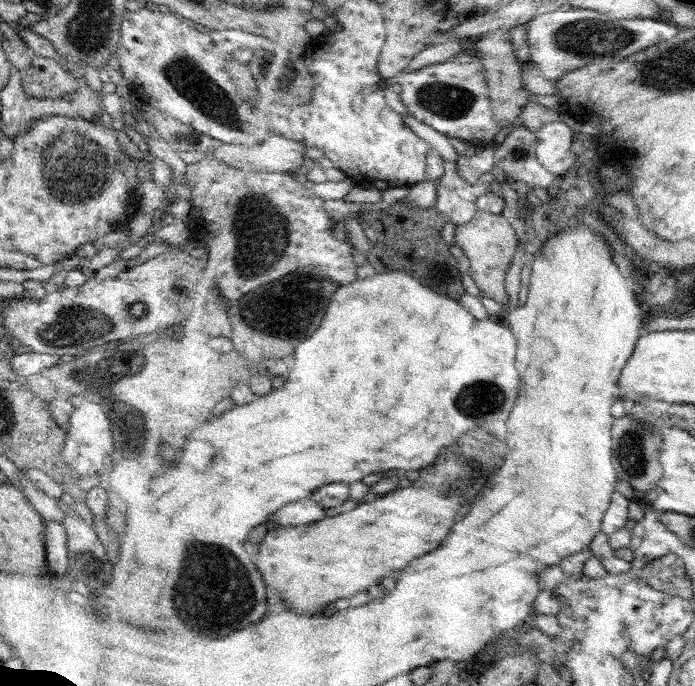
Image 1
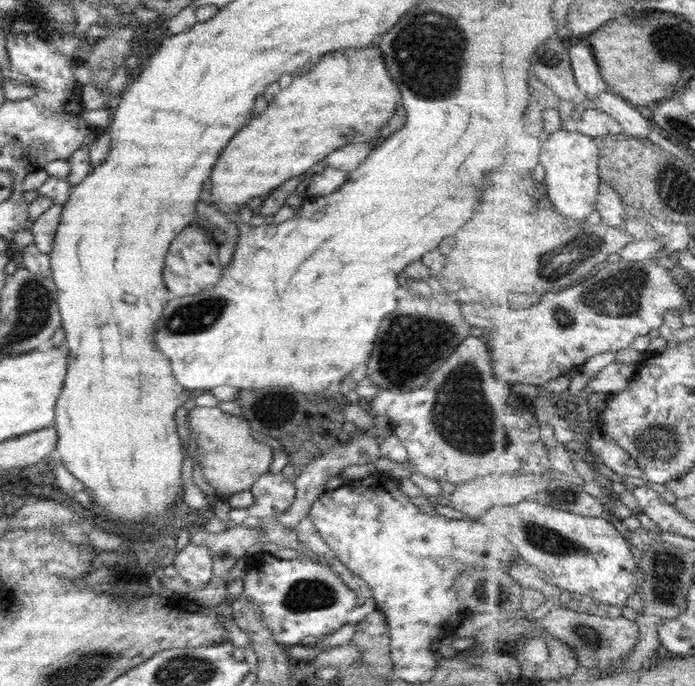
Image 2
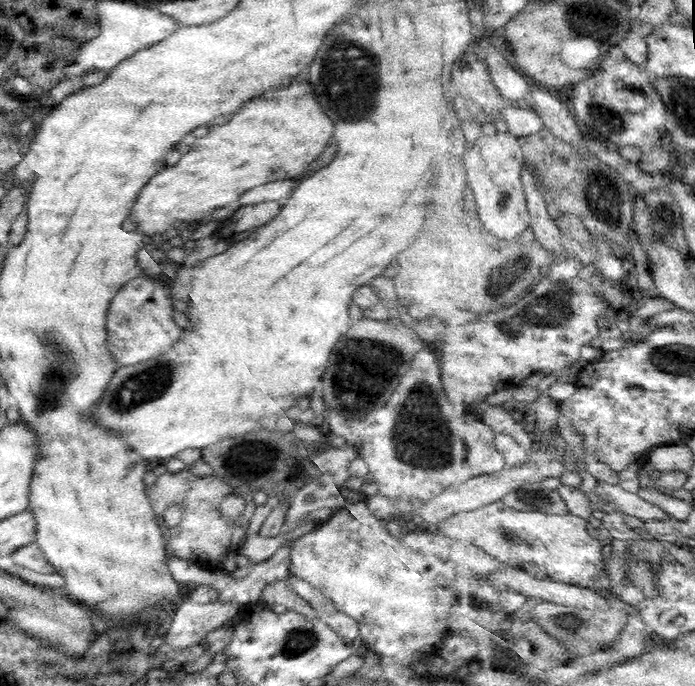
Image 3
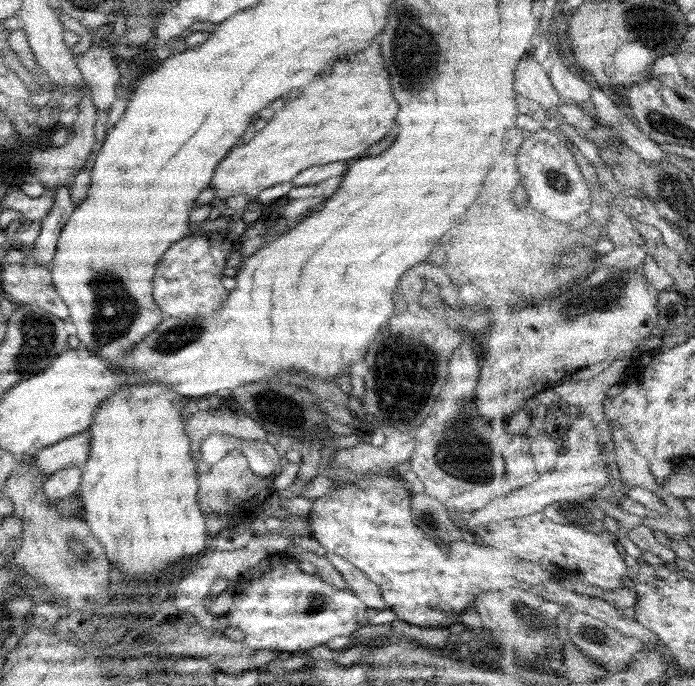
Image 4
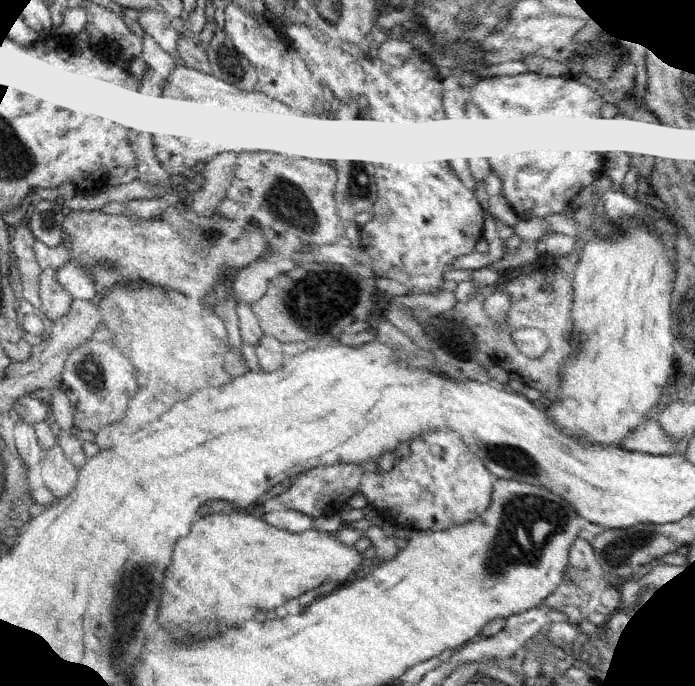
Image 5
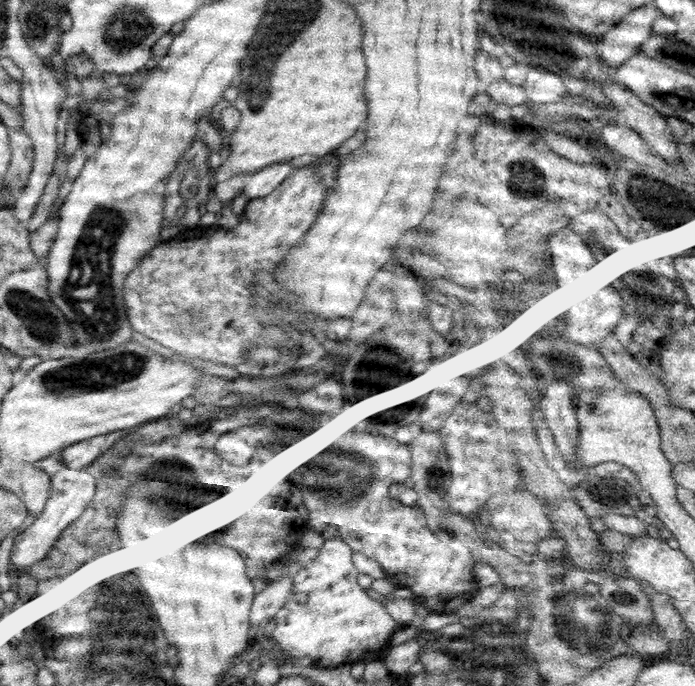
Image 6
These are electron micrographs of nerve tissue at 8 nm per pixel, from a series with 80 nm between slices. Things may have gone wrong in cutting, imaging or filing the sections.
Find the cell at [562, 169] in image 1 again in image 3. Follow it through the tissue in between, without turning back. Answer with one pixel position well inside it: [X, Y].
[190, 623]

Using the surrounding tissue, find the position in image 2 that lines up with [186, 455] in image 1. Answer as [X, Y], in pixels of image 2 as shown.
[474, 181]

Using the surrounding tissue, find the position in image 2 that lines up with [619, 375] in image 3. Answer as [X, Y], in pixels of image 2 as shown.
[676, 372]

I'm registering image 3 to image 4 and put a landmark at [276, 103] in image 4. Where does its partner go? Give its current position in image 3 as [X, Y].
[199, 132]

